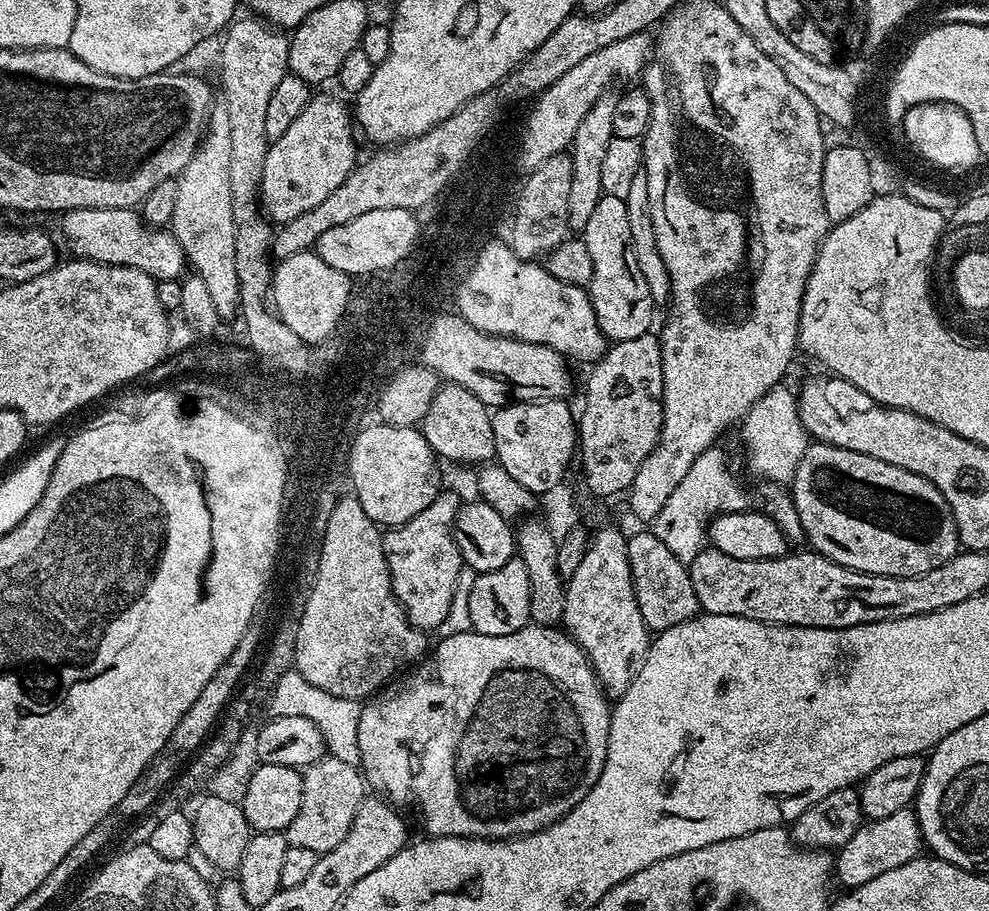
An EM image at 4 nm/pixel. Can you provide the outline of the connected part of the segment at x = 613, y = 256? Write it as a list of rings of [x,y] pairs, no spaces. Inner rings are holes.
[[[601,195],[598,206],[594,206],[590,218],[586,218],[582,239],[590,252],[590,262],[594,264],[594,274],[586,289],[597,316],[597,325],[606,340],[626,342],[630,338],[649,335],[654,301],[650,286],[646,286],[646,278],[642,278],[642,270],[638,270],[638,261],[634,259],[626,202],[622,198]]]

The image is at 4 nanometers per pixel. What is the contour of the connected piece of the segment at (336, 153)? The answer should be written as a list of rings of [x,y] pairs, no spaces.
[[[313,95],[286,134],[269,143],[259,198],[265,217],[282,225],[298,218],[298,214],[306,214],[306,210],[314,210],[314,206],[334,194],[358,163],[355,135],[349,105],[347,108],[336,96]]]

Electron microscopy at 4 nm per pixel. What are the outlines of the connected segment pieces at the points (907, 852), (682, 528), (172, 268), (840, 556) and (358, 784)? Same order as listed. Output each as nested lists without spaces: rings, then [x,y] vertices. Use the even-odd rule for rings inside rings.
[[[911,807],[894,810],[894,814],[886,818],[861,823],[850,842],[846,842],[835,853],[834,876],[845,884],[845,889],[851,890],[870,882],[870,878],[878,878],[878,874],[886,874],[886,870],[906,866],[906,862],[917,859],[921,852],[922,837],[915,811]]]
[[[719,447],[707,448],[705,452],[690,466],[690,470],[678,482],[674,494],[658,510],[658,514],[650,521],[650,530],[678,558],[685,566],[706,546],[708,540],[708,525],[713,516],[742,512],[749,507],[748,496],[744,493],[742,485],[736,481],[734,473],[728,469],[724,456],[719,452]]]
[[[79,208],[59,217],[60,232],[73,257],[99,264],[117,264],[142,270],[153,280],[180,280],[185,275],[186,259],[182,246],[167,227],[145,223],[136,208]]]
[[[819,442],[809,443],[806,454],[802,454],[802,462],[798,462],[798,470],[790,481],[790,491],[794,506],[798,510],[798,518],[802,518],[804,540],[807,543],[812,543],[809,545],[826,558],[859,572],[875,576],[925,576],[927,572],[934,570],[934,566],[942,566],[946,562],[950,562],[950,558],[955,556],[961,547],[954,514],[950,510],[946,498],[938,490],[938,486],[934,486],[934,482],[930,482],[910,470],[902,470],[902,466],[890,466],[890,462],[882,462],[882,458],[870,458],[870,454],[858,454],[854,450],[846,450]]]
[[[331,754],[304,768],[302,775],[302,806],[298,806],[294,822],[290,822],[283,834],[288,839],[288,846],[302,846],[323,854],[334,850],[334,846],[350,834],[350,822],[354,822],[358,806],[366,798],[366,781],[357,765],[342,762]]]

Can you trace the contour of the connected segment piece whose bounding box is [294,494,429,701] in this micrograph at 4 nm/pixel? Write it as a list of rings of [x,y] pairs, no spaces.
[[[355,494],[341,496],[326,522],[317,577],[306,599],[305,610],[298,615],[295,671],[300,672],[310,686],[326,690],[326,694],[363,701],[379,692],[401,670],[415,665],[429,651],[424,636],[427,635],[410,623],[403,606],[392,593],[381,529],[369,518],[366,510],[362,510],[362,502],[358,502]]]

